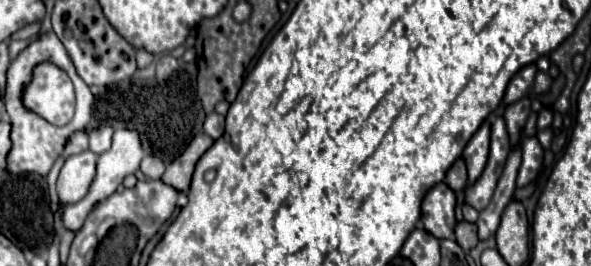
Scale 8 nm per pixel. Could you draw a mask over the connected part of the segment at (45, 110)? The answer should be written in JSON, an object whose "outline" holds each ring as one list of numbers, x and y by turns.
{"outline":[[42,63,26,87,26,107,54,125,66,125,74,115,74,87,64,71,52,63]]}

